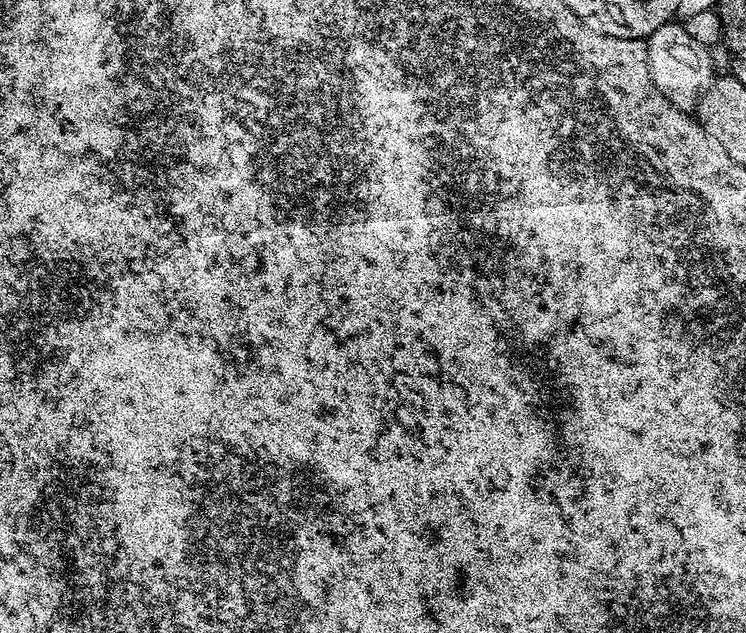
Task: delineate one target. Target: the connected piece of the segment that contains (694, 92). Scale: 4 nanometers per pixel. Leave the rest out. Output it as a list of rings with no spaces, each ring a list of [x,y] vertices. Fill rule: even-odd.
[[[671,20],[647,37],[647,65],[659,92],[678,109],[690,112],[715,77],[713,53],[686,33],[683,23]]]

